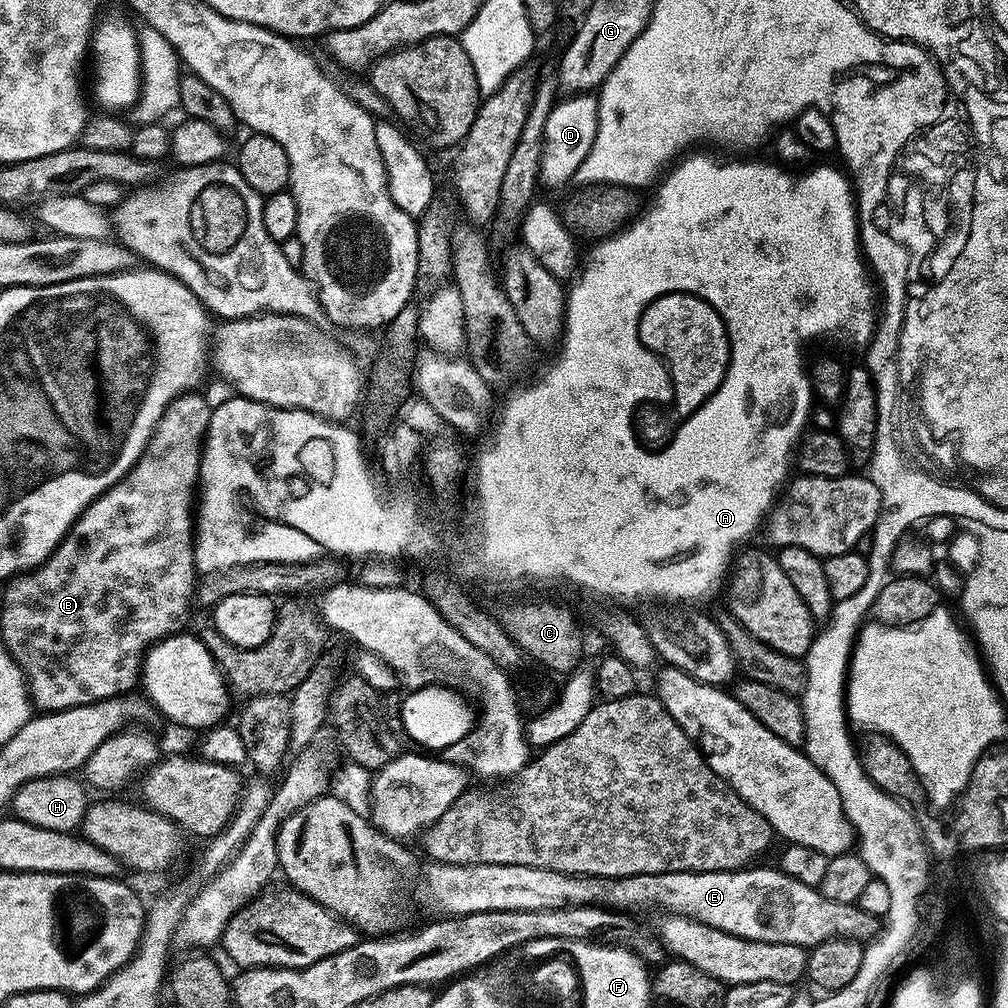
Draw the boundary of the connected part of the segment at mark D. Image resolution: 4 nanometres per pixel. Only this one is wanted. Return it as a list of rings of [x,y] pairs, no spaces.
[[[572,94],[564,99],[556,104],[546,122],[540,166],[540,183],[545,189],[560,188],[563,184],[572,182],[578,170],[582,170],[582,162],[590,158],[590,150],[594,150],[594,142],[598,138],[599,99],[592,94]]]

